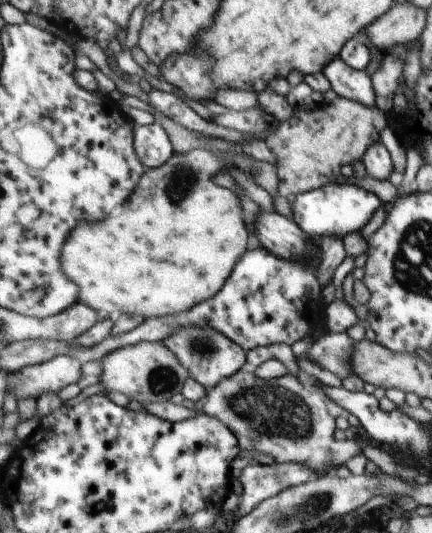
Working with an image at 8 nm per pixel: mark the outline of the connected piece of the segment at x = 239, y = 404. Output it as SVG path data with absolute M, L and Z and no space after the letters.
M251 367L243 368L236 372L235 375L223 380L216 387L209 389L206 403L201 412L188 410L182 405L173 404L171 401L154 402L143 404L143 406L150 413L172 423L187 420L197 413L210 414L222 420L236 433L237 438L240 440L240 447L243 450L257 450L257 452L263 454L271 454L277 463L307 463L318 472L319 476L327 472L333 473L339 466L347 464L353 456L363 453L357 441L340 441L335 438L337 418L339 416L349 416L350 414L343 405L326 395L320 385L320 381L314 374L305 372L301 368L296 373L287 373L282 377L269 380L255 376Z

